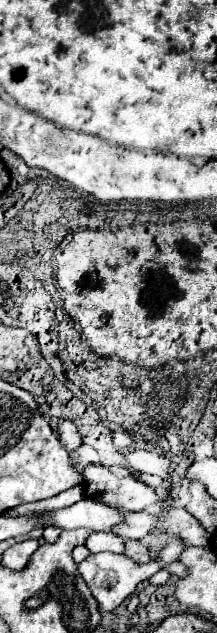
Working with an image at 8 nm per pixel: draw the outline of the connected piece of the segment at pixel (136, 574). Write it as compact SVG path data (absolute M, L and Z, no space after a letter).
M170 538L166 548L160 550L160 556L150 562L150 564L136 564L134 560L130 560L128 556L124 554L112 554L112 552L102 552L102 554L90 554L84 562L78 564L78 572L80 576L84 578L84 582L88 584L92 596L96 598L98 602L98 608L104 610L104 612L114 612L134 590L140 582L148 580L152 574L156 574L162 566L170 564L170 562L176 562L176 556L180 556L182 548L186 548L186 544L178 538Z

